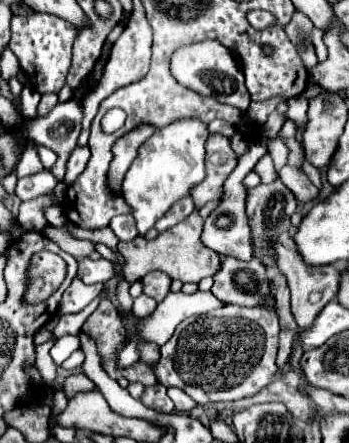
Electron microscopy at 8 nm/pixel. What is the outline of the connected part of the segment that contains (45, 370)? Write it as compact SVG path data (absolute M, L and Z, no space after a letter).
M47 341L47 343L41 343L41 345L37 345L37 363L35 363L35 367L39 369L39 373L41 373L41 377L43 377L43 383L49 387L49 389L53 389L53 381L55 381L55 377L57 377L57 365L53 363L53 359L51 359L51 355L49 355L49 349L53 347L53 343L55 341Z

